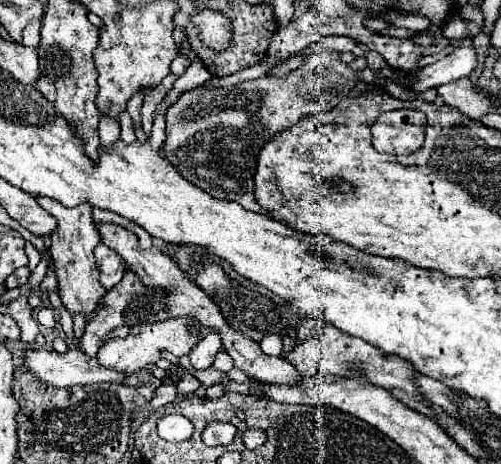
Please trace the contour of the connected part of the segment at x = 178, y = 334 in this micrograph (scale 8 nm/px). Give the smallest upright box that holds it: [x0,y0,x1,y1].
[97,318,201,376]

